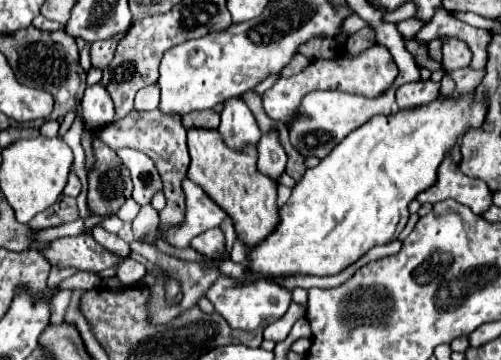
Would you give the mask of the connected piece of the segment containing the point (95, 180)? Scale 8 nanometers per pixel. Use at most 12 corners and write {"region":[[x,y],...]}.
{"region":[[92,142],[88,204],[114,216],[132,194],[128,168]]}

